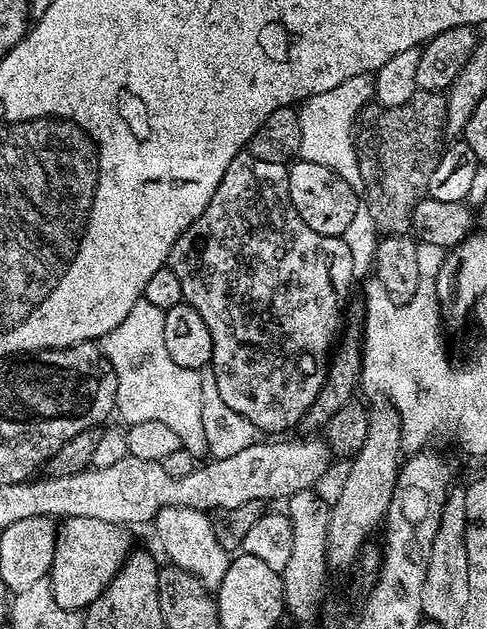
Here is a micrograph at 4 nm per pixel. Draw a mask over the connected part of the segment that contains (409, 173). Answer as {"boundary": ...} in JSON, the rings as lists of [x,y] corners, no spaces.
{"boundary":[[[415,91],[413,98],[405,102],[405,106],[393,106],[380,110],[375,106],[368,106],[359,114],[357,131],[355,133],[355,153],[357,166],[361,166],[362,203],[367,205],[369,218],[373,218],[376,233],[383,236],[405,236],[410,233],[413,210],[417,202],[421,202],[427,195],[429,178],[439,162],[445,148],[443,131],[447,128],[447,99],[441,92]]]}

